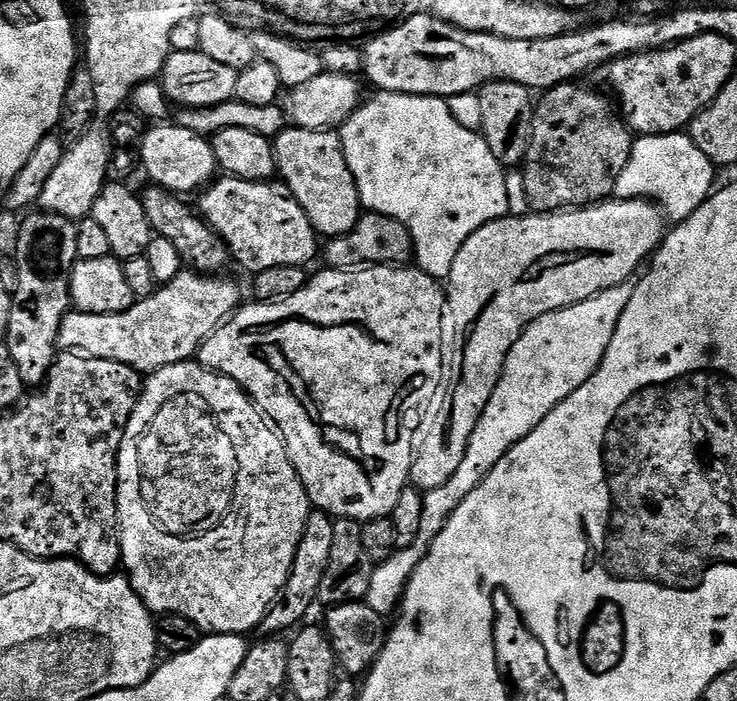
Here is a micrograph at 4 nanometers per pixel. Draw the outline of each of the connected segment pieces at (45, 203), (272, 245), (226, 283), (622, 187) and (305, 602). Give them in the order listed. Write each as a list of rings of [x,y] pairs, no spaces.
[[[89,128],[81,140],[70,145],[50,178],[46,179],[38,201],[43,211],[64,216],[73,222],[91,217],[94,202],[110,176],[110,140],[98,128]]]
[[[224,176],[208,184],[198,197],[200,197],[200,204],[198,203],[200,215],[226,242],[231,259],[235,263],[237,260],[248,271],[248,274],[270,270],[270,266],[304,268],[315,256],[317,259],[318,233],[313,228],[310,218],[306,218],[306,210],[302,210],[302,206],[296,201],[287,184],[262,180],[240,180],[236,176]]]
[[[181,270],[178,278],[174,278],[174,282],[157,287],[156,293],[145,300],[137,300],[136,303],[131,304],[124,312],[109,312],[107,316],[99,316],[98,314],[86,314],[85,312],[73,311],[70,316],[70,328],[72,324],[72,344],[70,344],[71,351],[82,356],[93,356],[99,360],[117,360],[126,366],[130,366],[141,374],[151,374],[165,368],[171,364],[182,364],[191,361],[193,357],[199,353],[200,347],[206,342],[206,338],[210,338],[210,334],[214,334],[220,329],[220,325],[241,307],[242,299],[240,300],[240,288],[232,280],[223,280],[223,275],[217,274],[215,276],[206,276],[199,272],[191,270]]]
[[[683,131],[661,136],[637,135],[632,142],[630,162],[618,174],[614,196],[618,200],[650,200],[669,221],[679,222],[690,218],[698,206],[708,201],[714,191],[716,172],[717,165]]]
[[[319,510],[309,511],[306,530],[302,530],[302,542],[298,542],[298,554],[294,554],[290,578],[280,592],[279,600],[272,605],[272,609],[260,623],[258,632],[261,637],[276,638],[284,634],[280,632],[291,633],[301,623],[299,620],[311,610],[312,603],[314,605],[317,603],[326,566],[330,566],[330,549],[334,542],[335,525],[336,520],[328,513]]]

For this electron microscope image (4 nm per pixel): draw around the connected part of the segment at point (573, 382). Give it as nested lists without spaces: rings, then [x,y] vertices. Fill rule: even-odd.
[[[632,282],[610,286],[610,290],[602,290],[594,294],[594,298],[586,298],[586,302],[554,310],[524,329],[518,342],[514,342],[510,354],[506,354],[502,378],[498,378],[494,394],[490,394],[490,402],[486,402],[486,410],[482,410],[482,418],[478,418],[474,434],[470,434],[470,446],[466,446],[466,454],[458,470],[454,470],[454,478],[424,493],[422,526],[418,529],[418,538],[414,538],[410,546],[400,548],[390,558],[379,561],[373,567],[370,603],[376,613],[388,618],[399,609],[414,570],[424,561],[428,548],[434,538],[442,534],[454,510],[466,502],[468,495],[491,474],[501,458],[515,444],[522,442],[522,438],[529,436],[538,422],[550,414],[550,410],[570,398],[570,394],[574,394],[582,382],[595,374],[606,354],[606,346],[610,346],[610,338],[614,338],[614,330],[618,330],[618,318],[622,318],[626,302],[634,298],[635,289],[635,283]]]

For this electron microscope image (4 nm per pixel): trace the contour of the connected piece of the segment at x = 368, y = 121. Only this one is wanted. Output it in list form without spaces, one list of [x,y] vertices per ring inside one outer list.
[[[377,91],[372,95],[376,96],[370,97],[368,101],[365,99],[339,129],[346,166],[350,166],[350,174],[354,174],[354,182],[358,186],[360,203],[367,211],[386,214],[390,218],[402,222],[402,226],[406,226],[406,230],[410,230],[415,267],[420,268],[426,274],[430,274],[436,280],[447,281],[450,270],[454,266],[454,258],[458,258],[458,250],[462,250],[462,246],[466,246],[466,238],[470,238],[470,234],[474,234],[474,230],[482,230],[482,226],[486,226],[495,220],[501,220],[503,216],[509,215],[508,184],[504,181],[506,169],[504,165],[498,162],[498,158],[494,158],[494,154],[490,154],[490,146],[486,146],[484,137],[480,132],[466,130],[466,126],[458,126],[454,114],[450,114],[447,99],[438,96],[411,96],[401,92]]]

